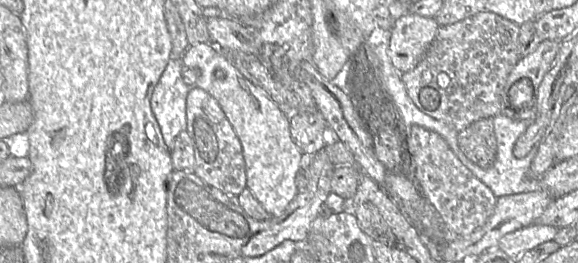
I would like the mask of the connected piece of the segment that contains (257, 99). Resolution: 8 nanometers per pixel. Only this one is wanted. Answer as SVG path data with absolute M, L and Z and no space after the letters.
M214 44L191 45L181 57L183 65L197 76L194 86L214 97L235 130L243 150L246 167L246 185L270 216L280 216L299 192L295 177L306 158L294 143L290 134L289 116L262 90L246 79L225 58L224 53Z

